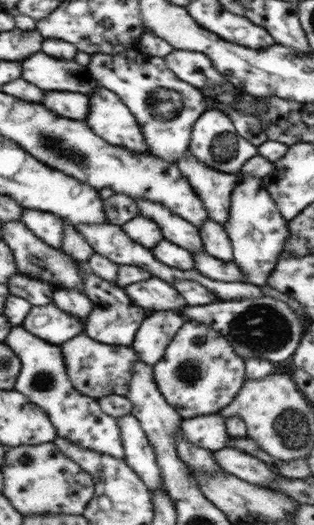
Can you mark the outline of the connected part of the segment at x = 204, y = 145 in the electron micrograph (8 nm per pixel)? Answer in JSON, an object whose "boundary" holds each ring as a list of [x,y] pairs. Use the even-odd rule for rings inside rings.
{"boundary":[[[209,108],[206,112],[203,112],[194,123],[189,151],[196,160],[204,162],[206,166],[226,174],[235,175],[239,175],[242,167],[250,158],[258,155],[258,148],[246,138],[238,135],[227,112],[214,108]]]}

